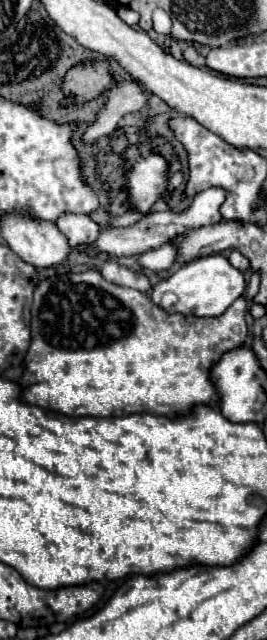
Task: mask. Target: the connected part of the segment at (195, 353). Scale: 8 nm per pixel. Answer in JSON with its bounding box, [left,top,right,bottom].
[24,270,248,416]

